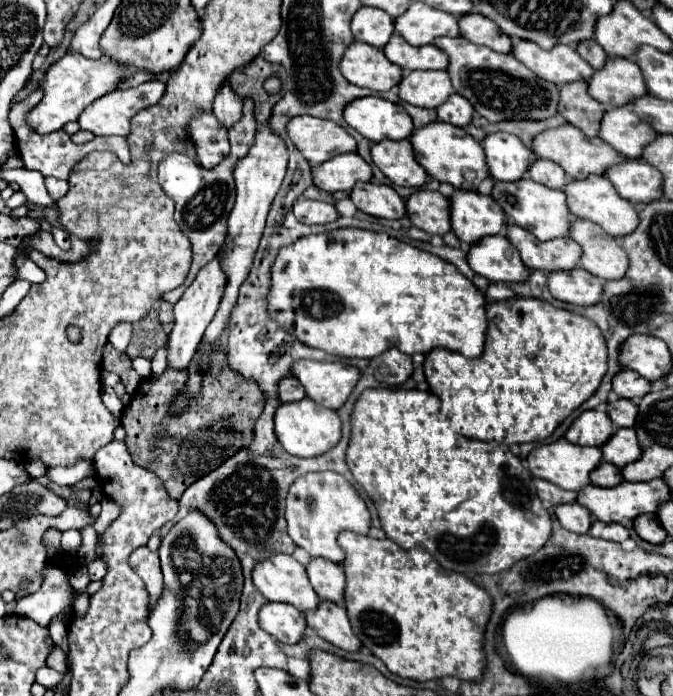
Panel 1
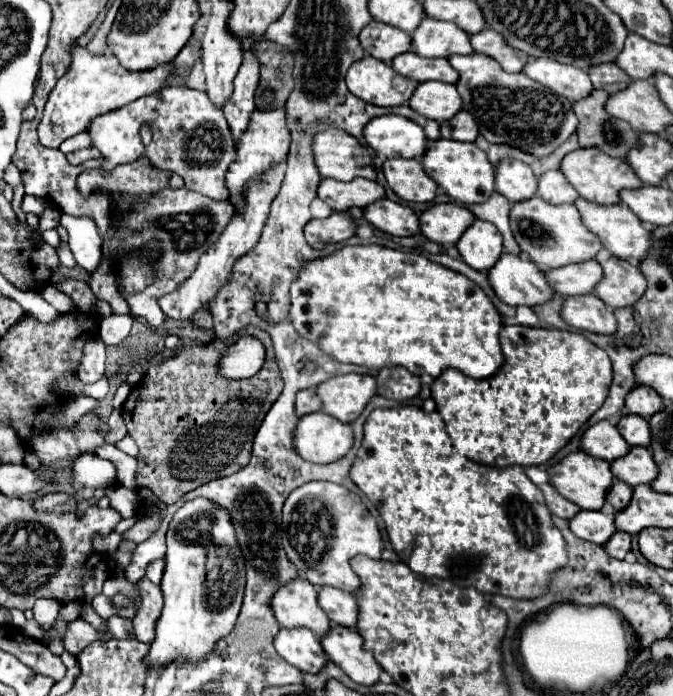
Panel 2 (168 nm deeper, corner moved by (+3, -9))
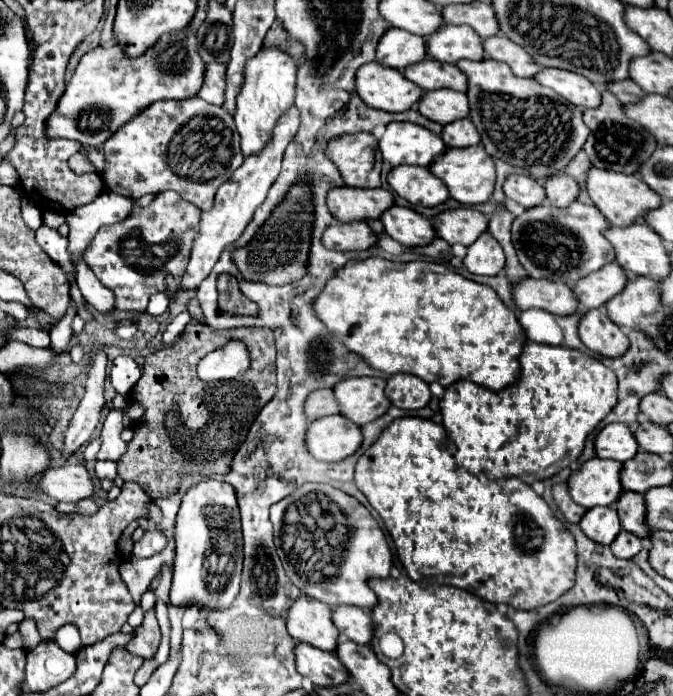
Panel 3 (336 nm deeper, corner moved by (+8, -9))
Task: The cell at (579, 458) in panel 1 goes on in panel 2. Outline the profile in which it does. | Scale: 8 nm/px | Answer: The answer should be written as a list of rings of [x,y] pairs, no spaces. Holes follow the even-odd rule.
[[[571,452],[557,464],[553,464],[549,470],[549,484],[555,486],[555,490],[563,496],[569,498],[573,504],[577,504],[583,510],[601,510],[605,504],[605,490],[613,484],[613,474],[609,470],[609,462],[597,460],[585,452]]]

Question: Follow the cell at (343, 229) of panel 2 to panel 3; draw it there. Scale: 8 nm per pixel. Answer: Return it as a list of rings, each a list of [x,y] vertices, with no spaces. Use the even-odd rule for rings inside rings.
[[[348,222],[348,224],[332,224],[324,232],[324,246],[332,250],[368,250],[374,248],[378,236],[366,222]]]

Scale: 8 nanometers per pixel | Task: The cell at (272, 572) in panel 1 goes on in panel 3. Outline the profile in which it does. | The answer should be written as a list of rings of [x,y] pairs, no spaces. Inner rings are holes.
[[[302,596],[292,604],[288,612],[288,632],[296,642],[316,646],[324,652],[336,652],[338,628],[332,622],[332,610],[328,604]]]

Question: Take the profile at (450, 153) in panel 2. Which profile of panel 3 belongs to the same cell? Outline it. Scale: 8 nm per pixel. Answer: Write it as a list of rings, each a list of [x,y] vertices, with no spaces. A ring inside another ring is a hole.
[[[472,146],[468,150],[452,150],[448,148],[440,158],[436,158],[436,164],[430,166],[430,172],[434,176],[438,176],[446,186],[448,192],[454,200],[462,202],[462,204],[484,204],[490,200],[492,192],[494,192],[494,184],[496,184],[496,170],[494,170],[494,160],[492,156],[486,154],[484,146]]]

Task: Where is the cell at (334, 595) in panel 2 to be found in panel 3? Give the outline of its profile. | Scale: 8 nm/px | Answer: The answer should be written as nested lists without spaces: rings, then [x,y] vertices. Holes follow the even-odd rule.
[[[338,606],[334,610],[334,624],[346,640],[352,640],[358,646],[370,646],[374,634],[372,616],[360,608]]]

